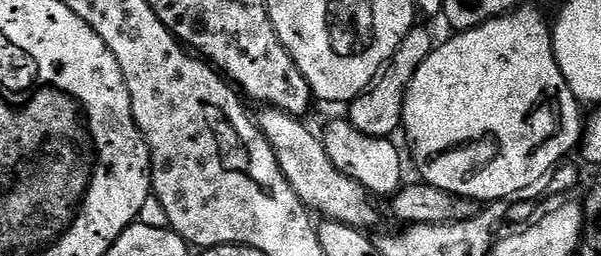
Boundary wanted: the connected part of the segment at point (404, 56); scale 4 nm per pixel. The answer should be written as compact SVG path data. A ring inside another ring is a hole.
M416 24L400 40L396 52L386 63L381 74L378 75L373 86L366 93L361 94L349 103L348 119L360 132L366 133L370 137L390 138L399 133L402 124L402 113L404 112L404 100L408 88L412 84L412 76L416 76L420 64L428 60L428 56L433 52L436 45L436 38L433 38L422 24Z

